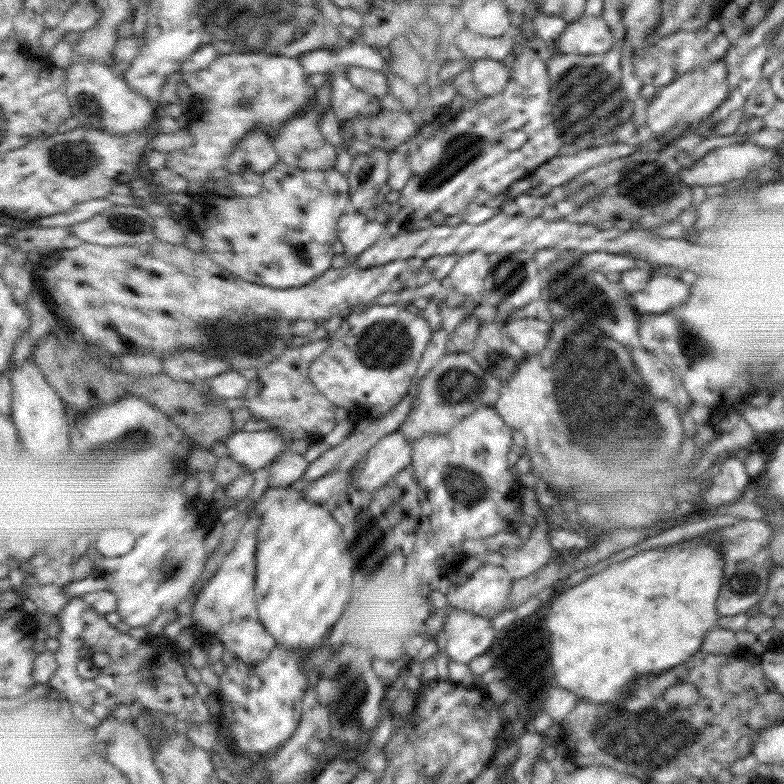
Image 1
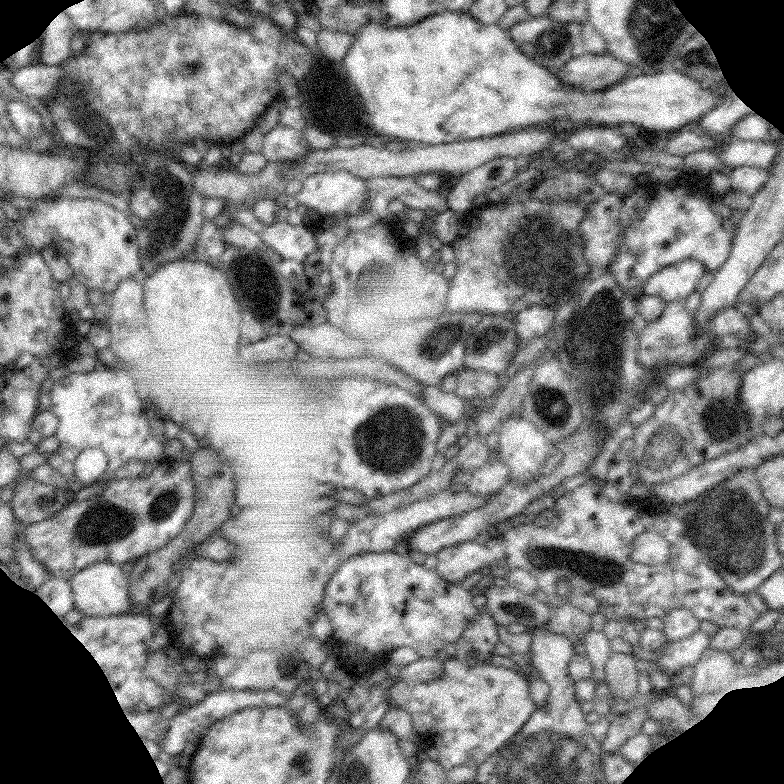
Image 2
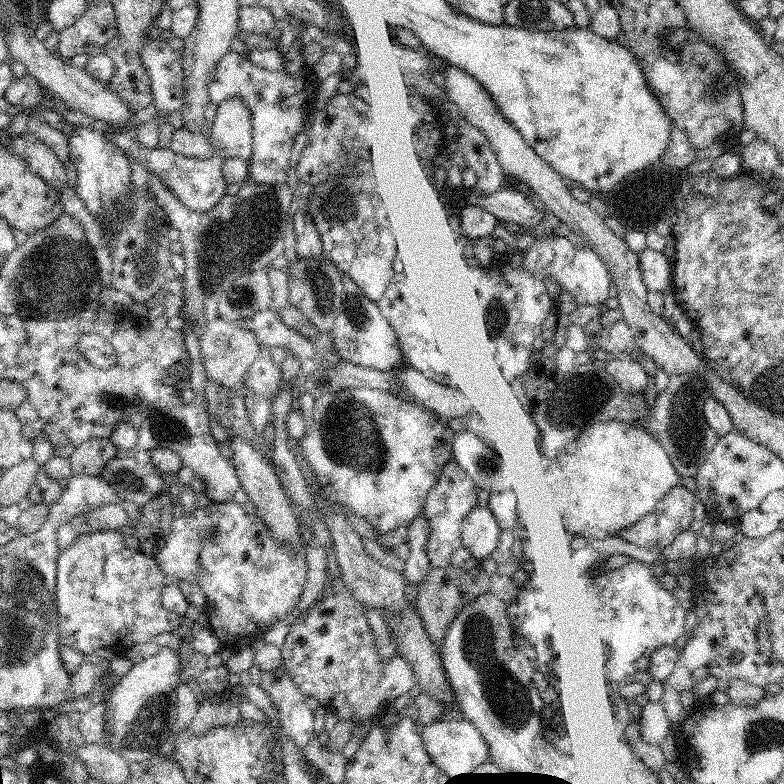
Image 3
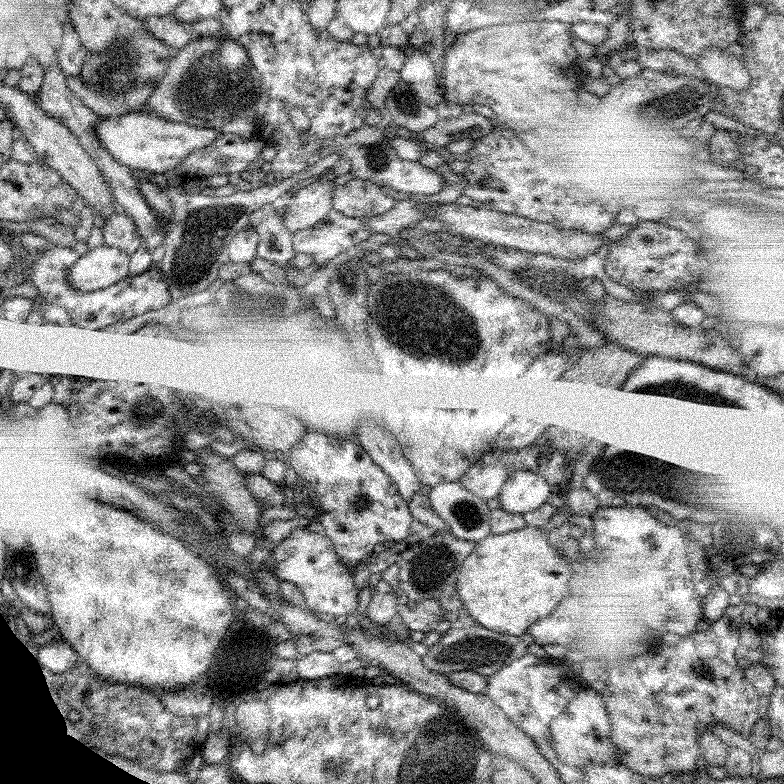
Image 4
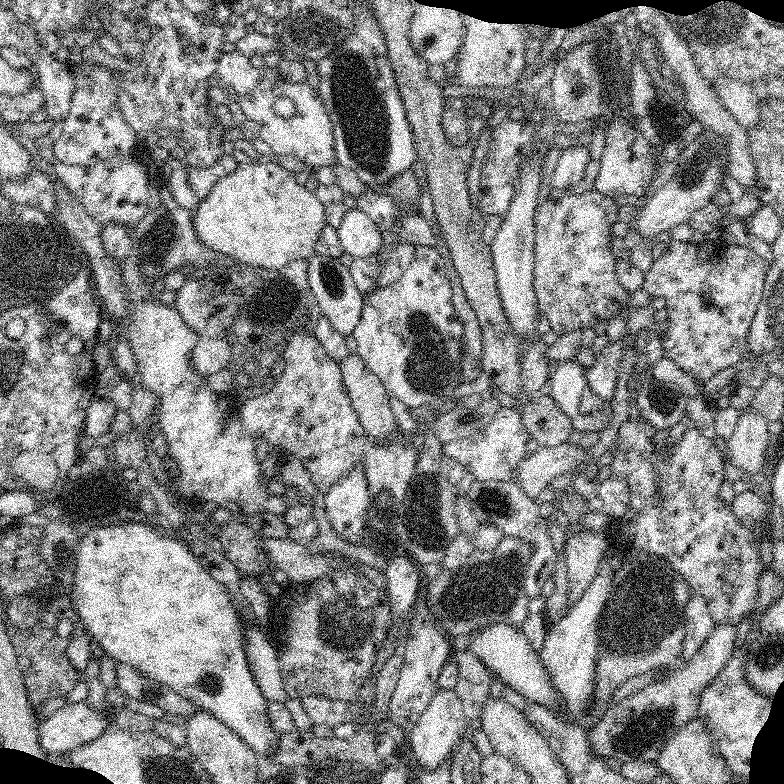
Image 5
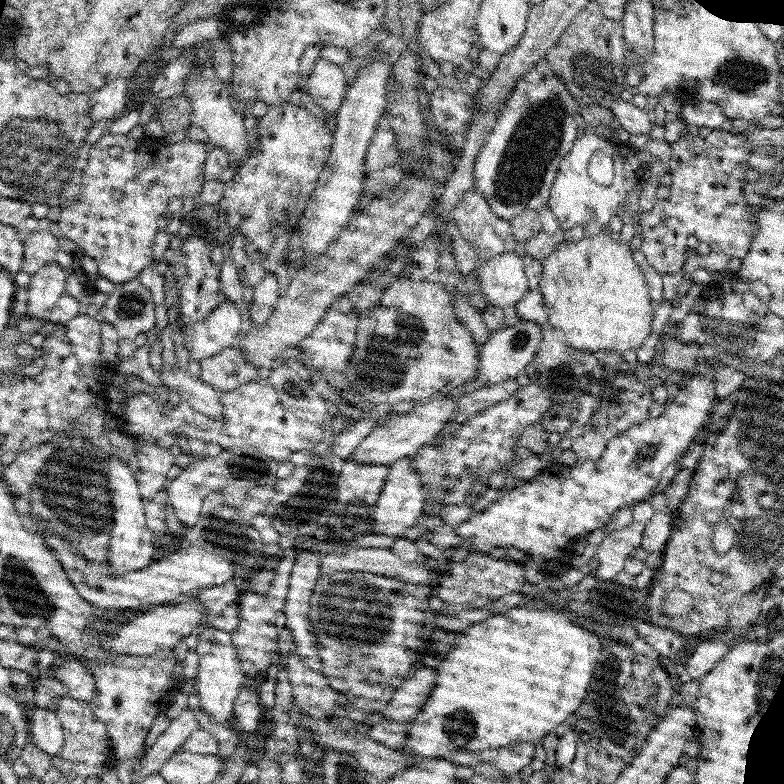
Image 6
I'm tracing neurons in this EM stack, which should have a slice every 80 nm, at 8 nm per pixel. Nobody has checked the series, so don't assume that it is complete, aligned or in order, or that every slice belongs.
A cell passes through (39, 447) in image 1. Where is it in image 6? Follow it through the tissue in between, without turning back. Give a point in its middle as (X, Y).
(504, 19)

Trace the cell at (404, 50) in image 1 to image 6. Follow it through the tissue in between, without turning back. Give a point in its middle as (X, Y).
(40, 250)

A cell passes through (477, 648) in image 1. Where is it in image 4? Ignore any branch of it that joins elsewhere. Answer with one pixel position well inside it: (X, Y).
(314, 665)

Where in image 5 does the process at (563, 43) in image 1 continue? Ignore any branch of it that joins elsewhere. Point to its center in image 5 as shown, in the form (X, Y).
(635, 730)

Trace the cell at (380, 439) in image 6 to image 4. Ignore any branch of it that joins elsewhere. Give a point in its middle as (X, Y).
(384, 451)

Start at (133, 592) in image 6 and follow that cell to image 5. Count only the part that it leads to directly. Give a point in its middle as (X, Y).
(502, 649)

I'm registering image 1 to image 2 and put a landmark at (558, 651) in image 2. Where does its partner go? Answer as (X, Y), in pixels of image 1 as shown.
(370, 104)

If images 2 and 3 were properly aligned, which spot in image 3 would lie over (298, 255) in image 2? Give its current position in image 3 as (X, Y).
(570, 343)

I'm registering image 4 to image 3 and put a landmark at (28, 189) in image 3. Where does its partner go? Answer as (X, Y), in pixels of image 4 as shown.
(127, 67)

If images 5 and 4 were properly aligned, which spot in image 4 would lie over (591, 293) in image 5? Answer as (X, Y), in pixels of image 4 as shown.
(518, 170)

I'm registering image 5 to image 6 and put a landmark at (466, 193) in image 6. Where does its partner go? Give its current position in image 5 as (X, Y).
(414, 191)

